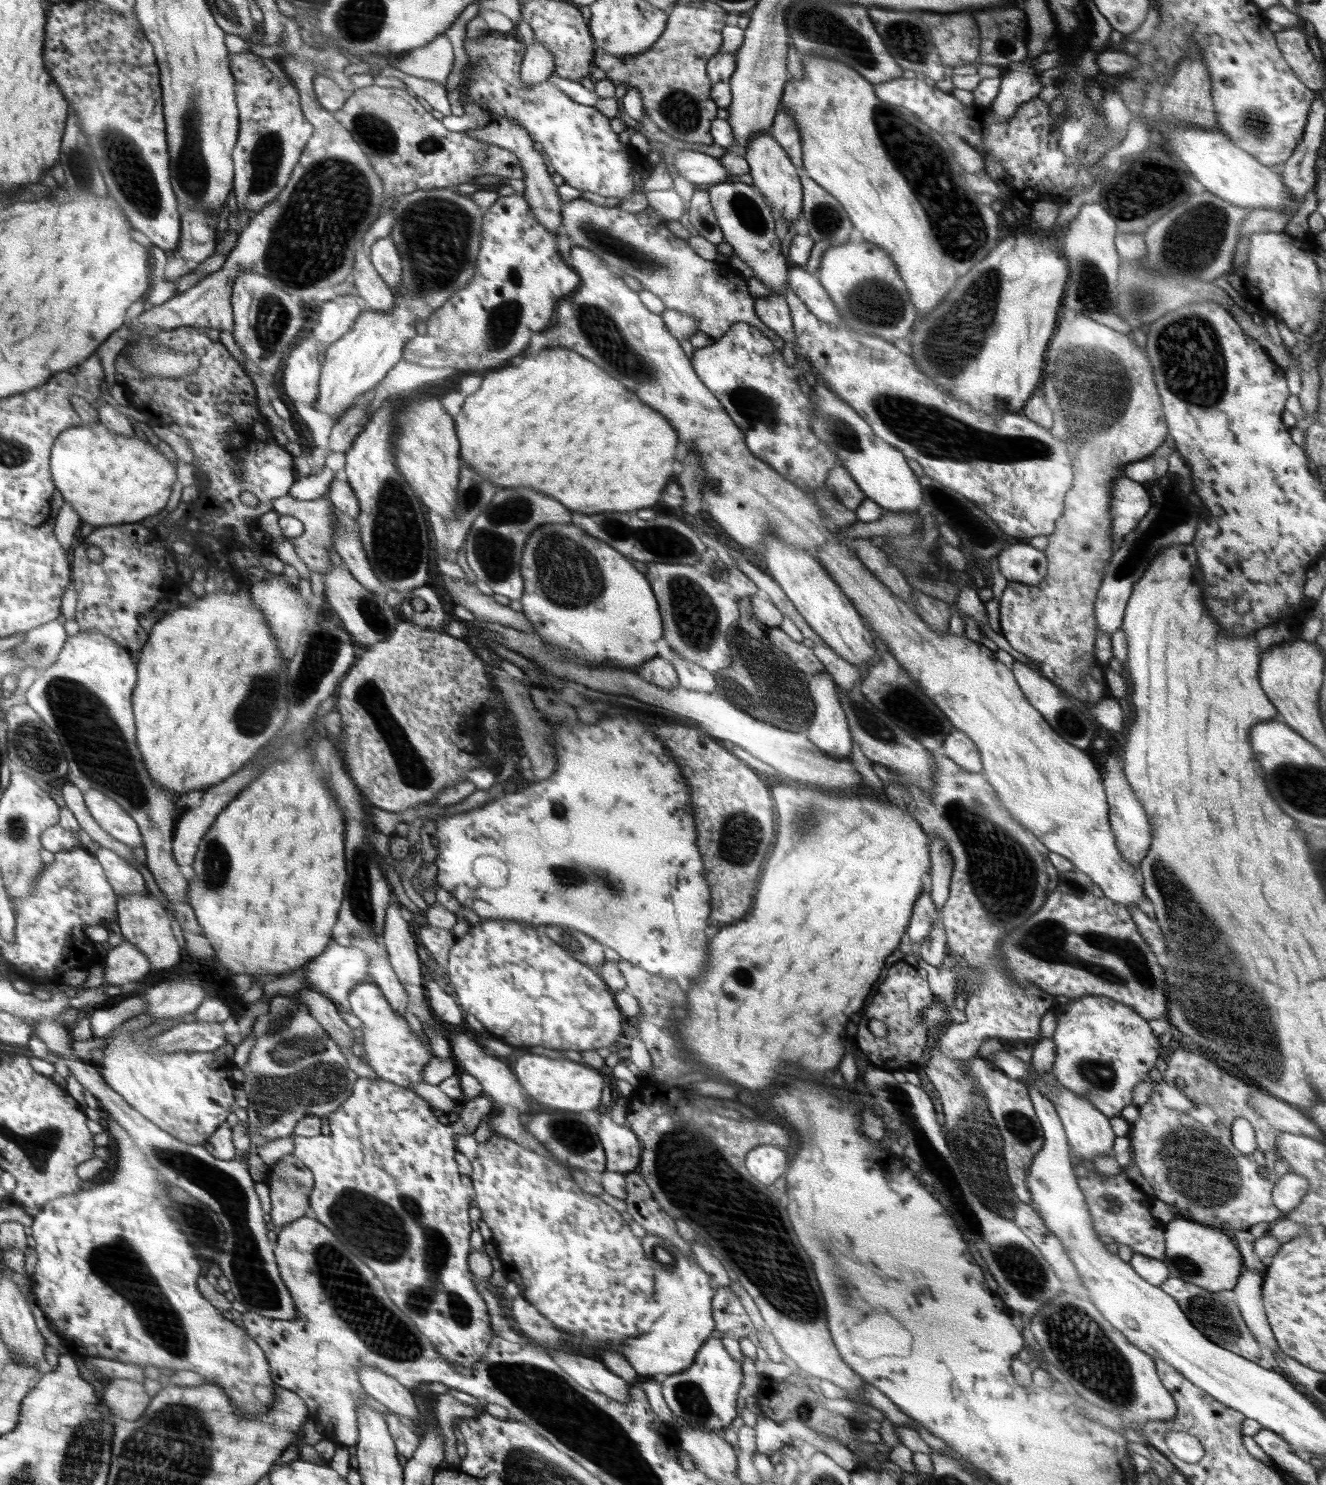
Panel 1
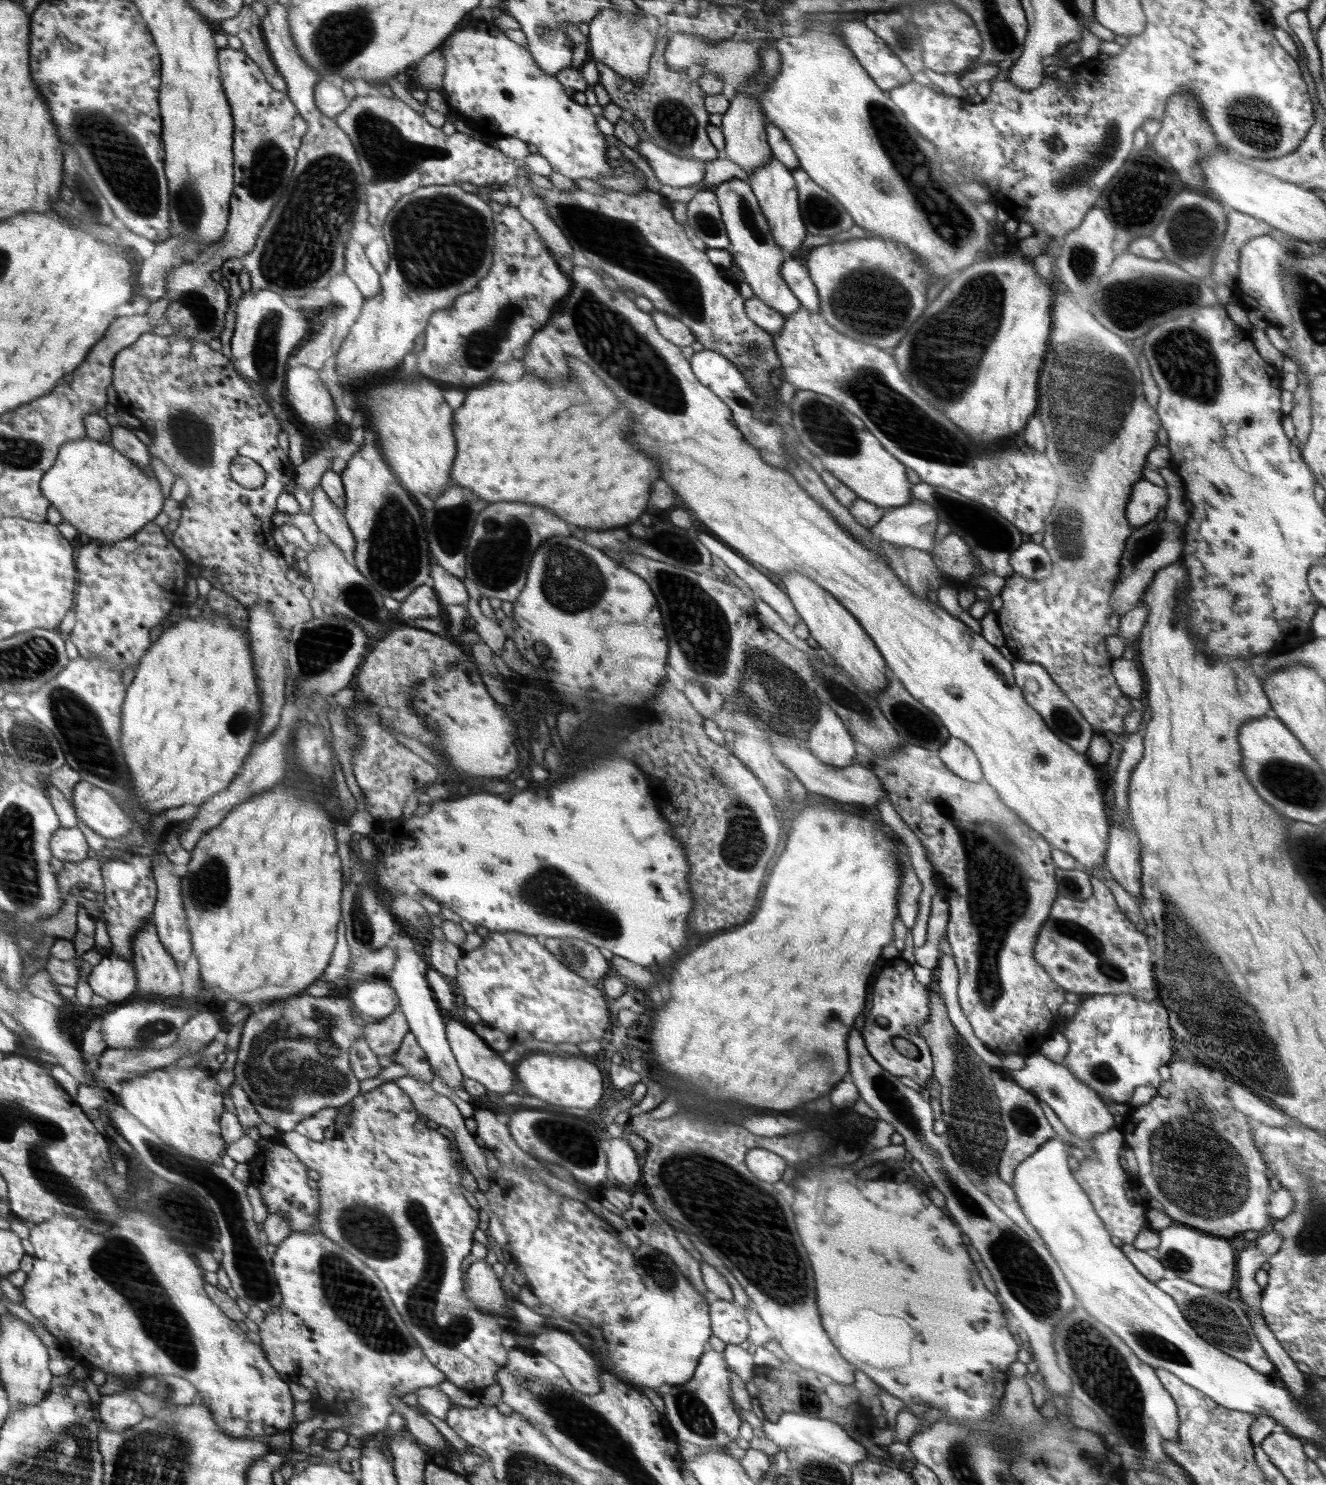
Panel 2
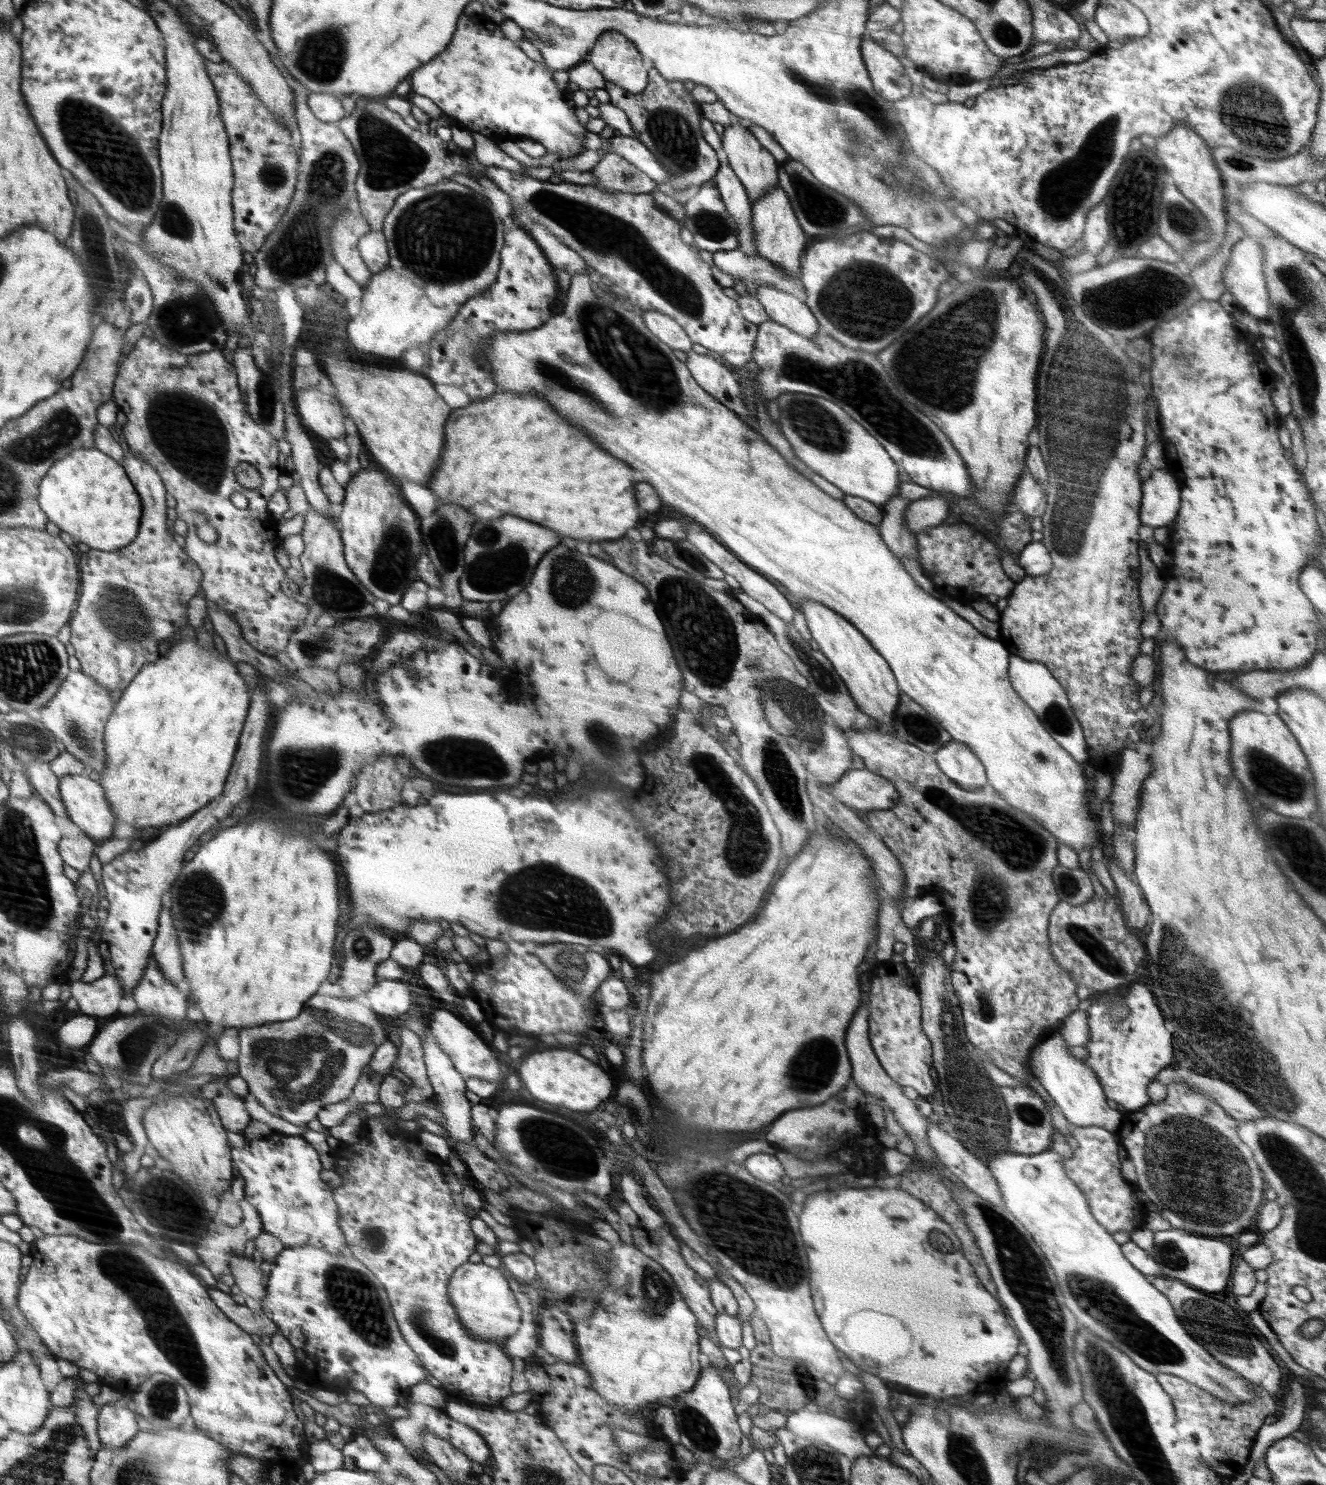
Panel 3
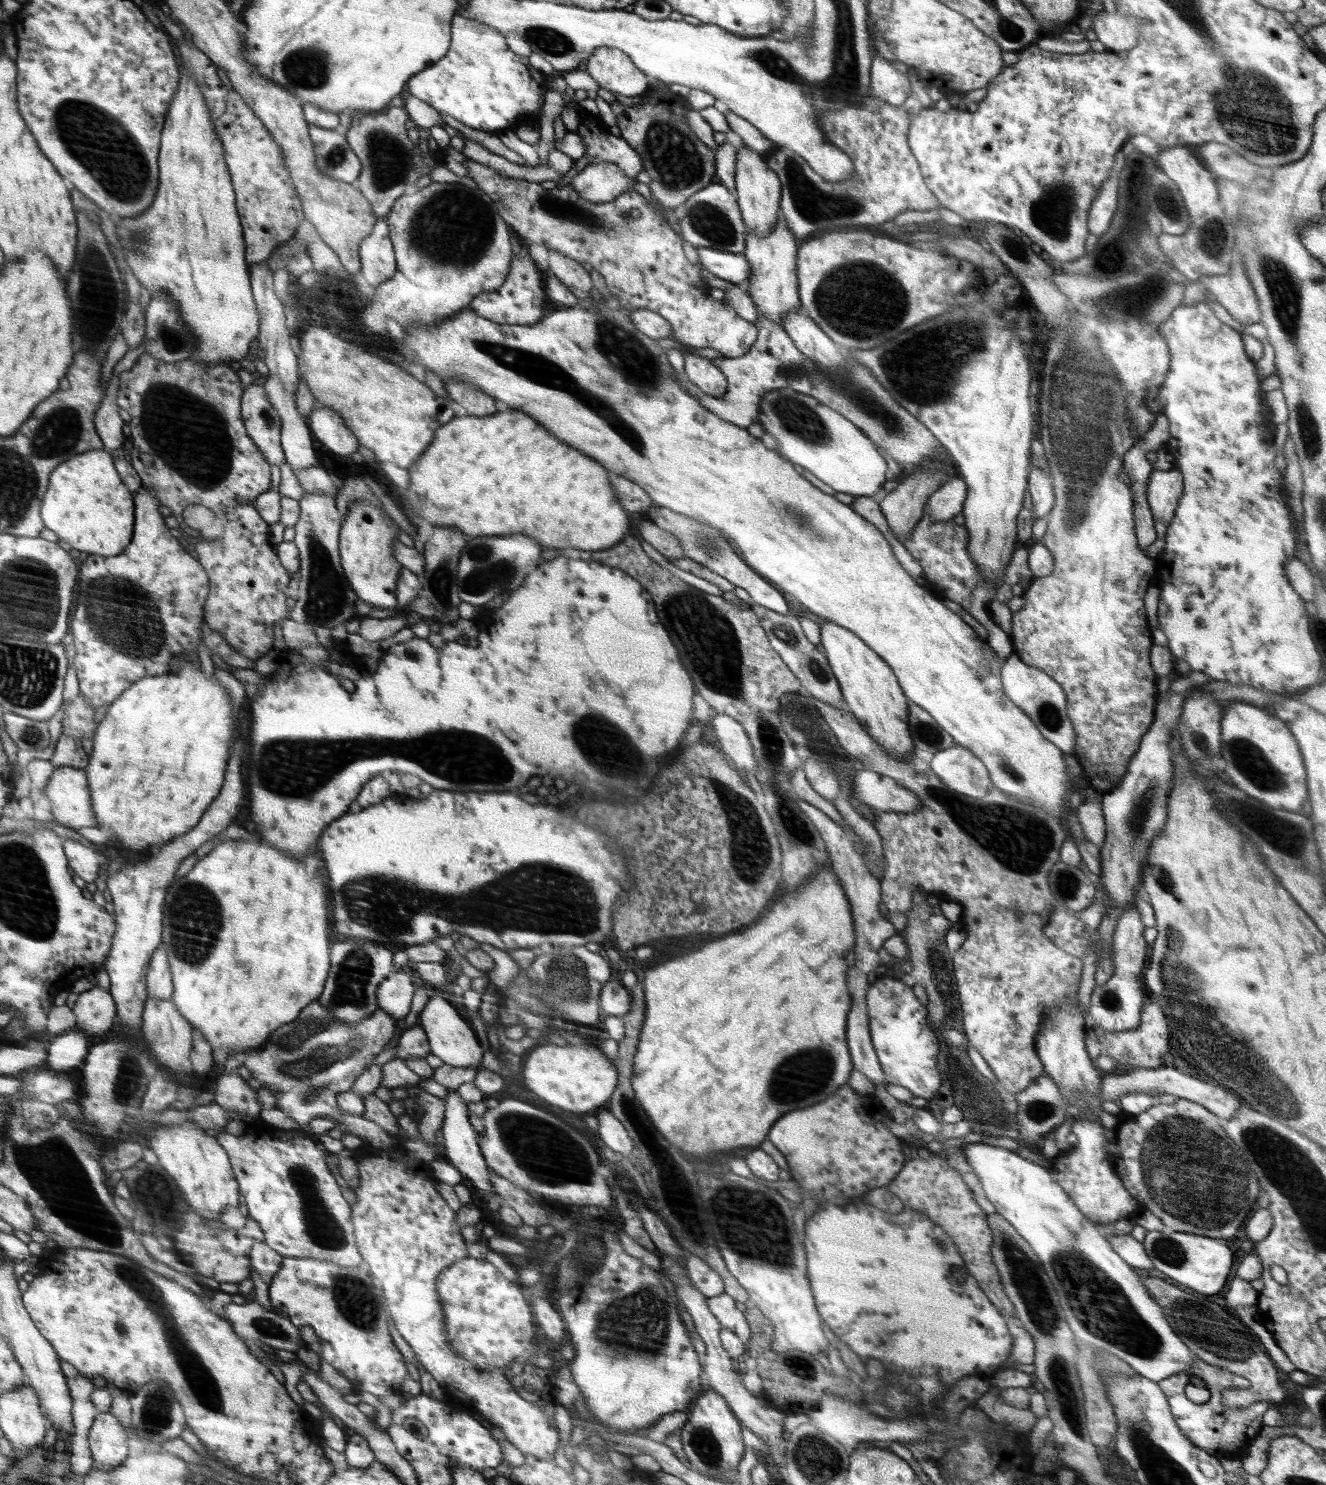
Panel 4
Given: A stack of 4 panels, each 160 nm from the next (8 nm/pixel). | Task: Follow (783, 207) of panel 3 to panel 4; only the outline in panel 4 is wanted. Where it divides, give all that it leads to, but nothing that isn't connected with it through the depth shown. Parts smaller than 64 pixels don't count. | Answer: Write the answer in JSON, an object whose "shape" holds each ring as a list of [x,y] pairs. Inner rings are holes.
{"shape":[[[780,214],[775,229],[766,236],[749,232],[745,240],[744,254],[749,262],[751,273],[741,284],[756,305],[759,316],[765,316],[782,326],[783,318],[789,312],[801,308],[798,292],[797,250],[801,240],[788,228],[785,217]]]}

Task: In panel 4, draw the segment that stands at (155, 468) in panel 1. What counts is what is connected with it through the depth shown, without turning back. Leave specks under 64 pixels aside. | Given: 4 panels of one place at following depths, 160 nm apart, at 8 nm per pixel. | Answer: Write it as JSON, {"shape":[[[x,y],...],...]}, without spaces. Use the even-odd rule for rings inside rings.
{"shape":[[[104,448],[73,456],[70,462],[66,461],[58,472],[54,472],[50,496],[46,496],[46,504],[41,504],[41,519],[46,520],[46,528],[56,532],[58,538],[72,548],[89,555],[116,557],[129,547],[132,538],[136,502],[133,493],[120,482],[121,476],[114,470],[114,465],[112,454]]]}

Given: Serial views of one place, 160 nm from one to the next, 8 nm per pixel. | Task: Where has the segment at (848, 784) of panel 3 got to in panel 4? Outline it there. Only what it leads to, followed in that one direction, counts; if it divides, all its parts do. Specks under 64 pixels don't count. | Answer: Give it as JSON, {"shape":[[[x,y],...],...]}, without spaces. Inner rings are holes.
{"shape":[[[863,769],[854,776],[855,799],[874,807],[877,812],[914,812],[922,807],[915,794],[889,776]]]}

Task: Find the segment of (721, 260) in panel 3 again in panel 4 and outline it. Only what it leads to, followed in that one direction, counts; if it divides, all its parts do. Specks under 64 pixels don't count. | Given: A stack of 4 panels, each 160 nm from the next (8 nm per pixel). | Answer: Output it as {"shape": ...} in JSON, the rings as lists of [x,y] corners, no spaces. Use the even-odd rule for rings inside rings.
{"shape":[[[696,247],[699,263],[714,276],[734,284],[744,284],[750,276],[751,268],[747,258],[741,253],[724,252],[713,248]]]}

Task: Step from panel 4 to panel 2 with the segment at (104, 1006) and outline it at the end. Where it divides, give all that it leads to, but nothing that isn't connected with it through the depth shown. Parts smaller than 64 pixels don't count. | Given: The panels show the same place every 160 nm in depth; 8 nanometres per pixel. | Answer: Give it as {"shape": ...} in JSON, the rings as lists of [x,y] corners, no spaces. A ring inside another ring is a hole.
{"shape":[[[106,954],[98,965],[92,967],[92,971],[88,975],[88,982],[93,990],[93,994],[102,996],[109,1002],[107,1006],[112,1006],[113,1002],[124,1001],[126,996],[130,996],[132,992],[137,990],[138,976],[132,961],[117,954]]]}

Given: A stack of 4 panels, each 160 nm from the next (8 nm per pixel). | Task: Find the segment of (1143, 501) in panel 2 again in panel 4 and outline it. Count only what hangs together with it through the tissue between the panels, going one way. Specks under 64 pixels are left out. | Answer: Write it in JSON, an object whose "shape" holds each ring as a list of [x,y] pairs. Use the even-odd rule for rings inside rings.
{"shape":[[[1179,469],[1151,472],[1147,484],[1148,504],[1158,539],[1164,539],[1183,493],[1183,474]]]}

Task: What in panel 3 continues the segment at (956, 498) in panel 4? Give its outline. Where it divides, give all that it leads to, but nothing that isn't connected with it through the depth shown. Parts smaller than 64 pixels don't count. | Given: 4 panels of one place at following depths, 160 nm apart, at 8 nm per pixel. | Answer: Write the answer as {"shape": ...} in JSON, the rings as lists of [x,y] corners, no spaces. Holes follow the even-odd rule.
{"shape":[[[940,493],[911,501],[905,512],[906,528],[914,533],[930,530],[948,518],[950,512],[949,500]]]}

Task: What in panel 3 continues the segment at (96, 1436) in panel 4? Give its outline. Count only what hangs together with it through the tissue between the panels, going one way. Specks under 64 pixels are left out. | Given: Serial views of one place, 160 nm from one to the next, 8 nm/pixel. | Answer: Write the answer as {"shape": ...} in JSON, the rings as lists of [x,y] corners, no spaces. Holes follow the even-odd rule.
{"shape":[[[118,1401],[104,1405],[99,1409],[97,1418],[97,1435],[101,1444],[120,1448],[133,1436],[138,1434],[138,1414],[130,1405],[122,1405]]]}

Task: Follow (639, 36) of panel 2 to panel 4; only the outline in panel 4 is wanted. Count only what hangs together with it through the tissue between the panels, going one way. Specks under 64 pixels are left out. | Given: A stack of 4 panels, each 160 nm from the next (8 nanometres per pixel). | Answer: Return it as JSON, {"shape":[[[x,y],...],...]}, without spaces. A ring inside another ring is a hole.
{"shape":[[[601,47],[583,63],[584,70],[600,89],[622,96],[638,96],[648,86],[648,76],[638,69],[632,58],[613,47]]]}

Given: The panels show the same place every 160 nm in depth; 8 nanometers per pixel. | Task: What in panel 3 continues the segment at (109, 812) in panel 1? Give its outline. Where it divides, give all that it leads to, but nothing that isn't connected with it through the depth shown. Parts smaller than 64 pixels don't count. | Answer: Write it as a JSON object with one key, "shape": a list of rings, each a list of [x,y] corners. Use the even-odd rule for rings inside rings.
{"shape":[[[86,773],[64,775],[59,778],[59,793],[63,805],[66,806],[68,818],[77,824],[88,837],[94,840],[112,837],[117,816],[101,783],[90,779]]]}

